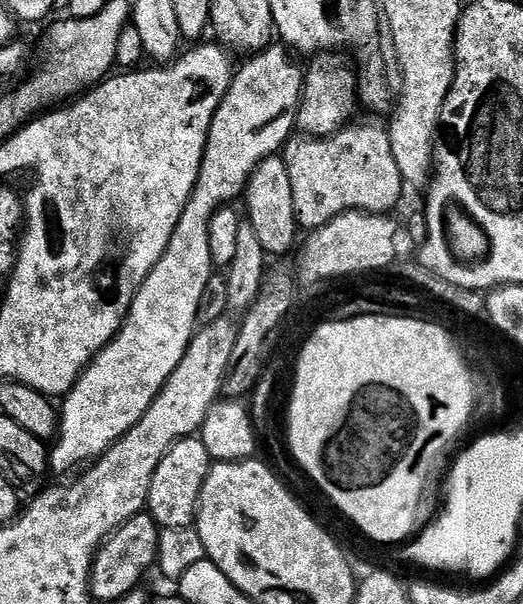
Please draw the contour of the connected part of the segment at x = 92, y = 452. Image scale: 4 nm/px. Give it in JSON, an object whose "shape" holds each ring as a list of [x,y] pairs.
{"shape":[[[274,43],[270,48],[253,54],[247,60],[250,62],[243,69],[241,66],[235,72],[234,81],[228,87],[227,94],[224,95],[215,118],[212,119],[195,190],[192,191],[188,205],[179,223],[176,224],[163,258],[152,267],[148,279],[144,279],[144,283],[139,287],[118,336],[94,356],[89,367],[83,371],[82,377],[61,402],[58,436],[49,450],[50,468],[55,474],[57,472],[73,474],[87,463],[97,461],[108,451],[108,447],[112,447],[112,443],[119,441],[129,429],[140,423],[148,407],[152,407],[156,395],[166,385],[172,371],[176,371],[180,359],[184,359],[186,349],[190,346],[200,321],[199,309],[202,296],[211,274],[216,269],[212,251],[208,251],[208,227],[212,223],[212,215],[216,215],[218,209],[234,203],[237,197],[239,200],[245,194],[246,185],[250,182],[250,177],[256,171],[258,164],[264,159],[275,156],[295,132],[304,69],[290,56],[292,56],[291,50],[285,44]]]}

